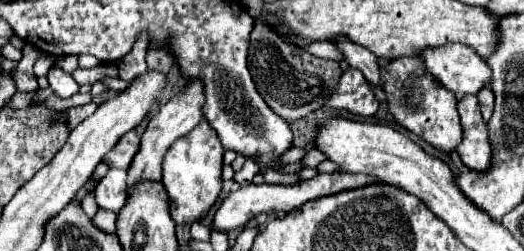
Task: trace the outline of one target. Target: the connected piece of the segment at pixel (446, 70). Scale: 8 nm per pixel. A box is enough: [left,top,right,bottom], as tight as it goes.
[422,44,492,98]

